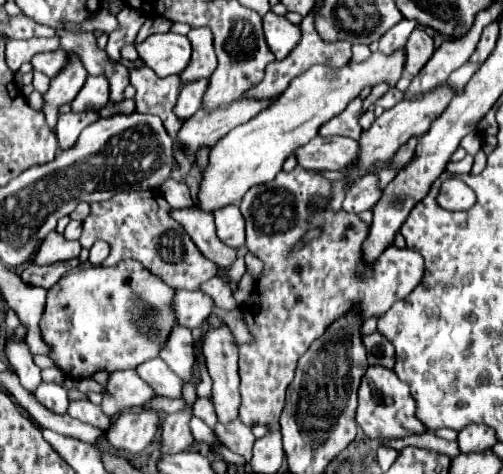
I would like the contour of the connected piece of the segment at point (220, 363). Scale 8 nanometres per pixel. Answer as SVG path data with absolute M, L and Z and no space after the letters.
M226 324L210 330L202 342L208 374L214 382L212 402L220 422L230 422L232 418L238 418L240 376L236 346L238 344Z

